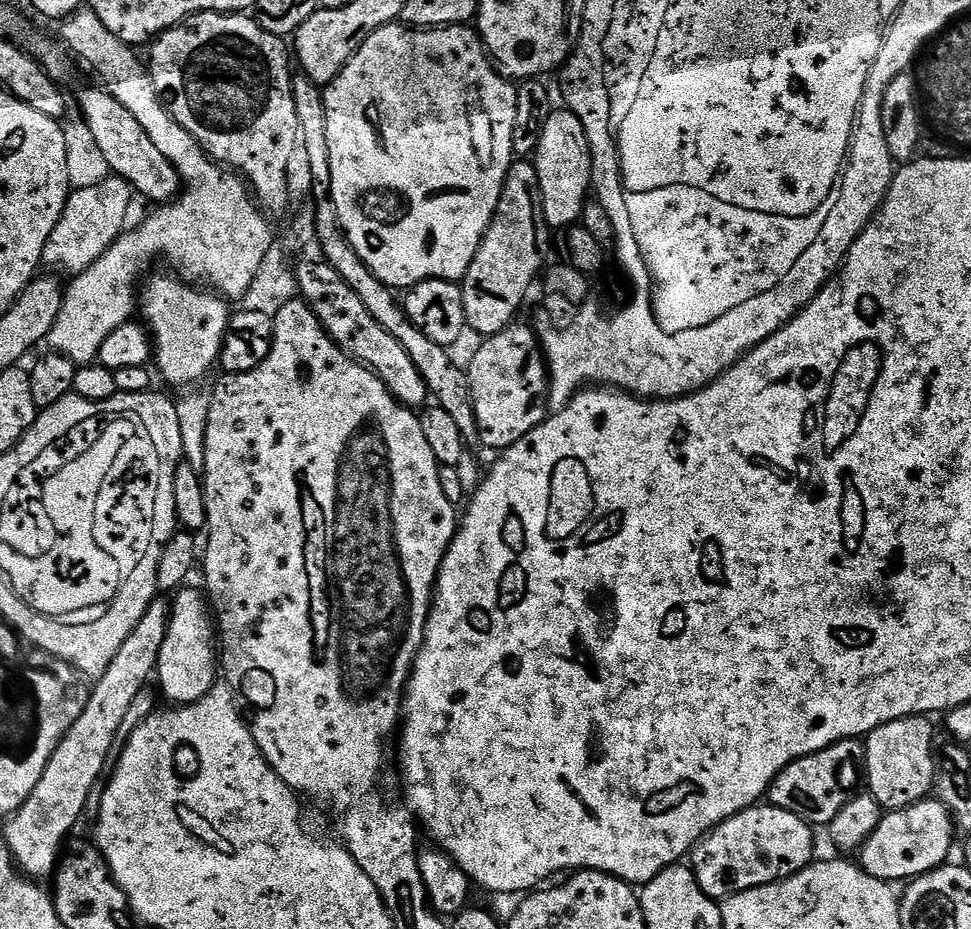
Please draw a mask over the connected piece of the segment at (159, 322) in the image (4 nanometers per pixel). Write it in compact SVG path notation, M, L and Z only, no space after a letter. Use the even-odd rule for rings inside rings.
M156 276L148 285L143 285L142 320L154 341L154 364L160 367L165 382L176 388L187 389L199 385L196 383L212 367L217 367L228 329L230 304L215 291L193 286L172 276Z

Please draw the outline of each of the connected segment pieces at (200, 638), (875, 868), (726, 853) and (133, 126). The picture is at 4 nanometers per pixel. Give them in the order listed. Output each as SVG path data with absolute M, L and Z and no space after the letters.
M185 587L175 593L176 600L171 603L172 617L168 620L166 642L162 642L162 654L156 663L155 675L160 676L159 691L173 705L193 704L210 691L218 682L218 644L214 639L214 616L209 601L203 591Z
M925 798L909 808L897 808L883 813L880 824L858 852L858 863L866 874L879 880L911 881L939 868L949 859L954 837L954 821L941 800Z
M764 802L734 814L713 828L691 853L690 867L696 873L701 890L719 902L742 890L774 884L807 868L813 863L812 851L816 848L812 832L813 825L798 818L798 814L790 814L790 810L774 808Z
M103 87L84 88L80 92L80 112L82 120L88 124L94 134L94 141L102 150L103 157L109 163L109 170L113 177L125 180L133 193L145 196L148 200L156 202L171 202L179 197L182 191L182 181L177 174L175 166L146 138L146 130L138 126L134 114L122 106Z

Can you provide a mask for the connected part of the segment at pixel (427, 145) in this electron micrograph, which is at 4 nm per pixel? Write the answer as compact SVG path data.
M400 22L387 24L382 30L370 34L366 42L362 42L358 51L348 59L348 65L323 89L326 142L330 146L330 199L338 210L342 230L350 246L354 246L358 258L362 258L368 269L393 290L407 290L423 280L463 281L470 262L474 262L482 238L494 218L494 210L504 189L508 167L514 159L512 139L517 85L507 75L497 71L484 47L484 41L470 29L468 26L445 26L417 30Z

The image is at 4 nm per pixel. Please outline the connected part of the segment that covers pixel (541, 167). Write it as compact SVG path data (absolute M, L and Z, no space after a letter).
M552 111L536 147L534 163L542 186L542 210L549 229L571 228L583 217L584 206L589 203L593 191L592 158L586 130L582 130L582 122L578 122L573 112Z

